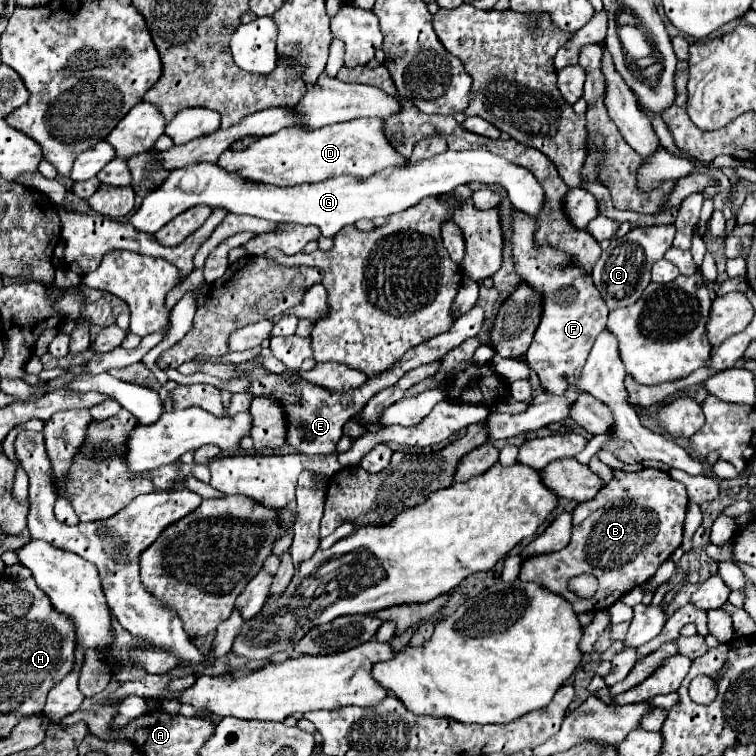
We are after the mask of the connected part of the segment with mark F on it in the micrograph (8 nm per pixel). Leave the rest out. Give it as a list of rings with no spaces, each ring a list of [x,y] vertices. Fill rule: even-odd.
[[[519,210],[511,216],[511,248],[513,264],[521,282],[541,296],[543,312],[533,336],[533,342],[525,354],[531,370],[537,372],[543,390],[555,396],[563,396],[571,384],[575,384],[585,366],[587,354],[597,338],[597,334],[607,324],[609,308],[603,302],[599,290],[591,280],[591,274],[563,250],[551,244],[537,244],[535,230],[537,220]]]

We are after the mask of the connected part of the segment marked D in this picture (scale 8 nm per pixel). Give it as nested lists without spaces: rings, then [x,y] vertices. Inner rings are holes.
[[[359,118],[321,128],[283,128],[277,134],[263,136],[247,150],[227,150],[217,160],[219,166],[235,170],[255,182],[267,182],[273,186],[297,186],[305,182],[323,182],[335,176],[351,174],[369,178],[391,166],[403,166],[407,158],[395,150],[393,140],[385,134],[381,118]]]

